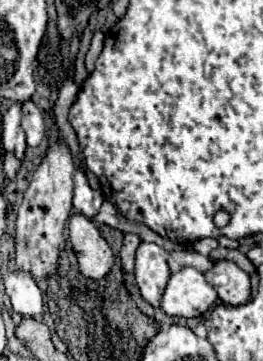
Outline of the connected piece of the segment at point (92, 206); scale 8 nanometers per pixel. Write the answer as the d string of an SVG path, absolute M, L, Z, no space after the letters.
M76 172L74 176L74 208L80 210L80 214L84 214L86 218L96 216L96 212L100 210L104 202L104 196L100 190L92 190L88 186L88 180L84 176L84 172Z

